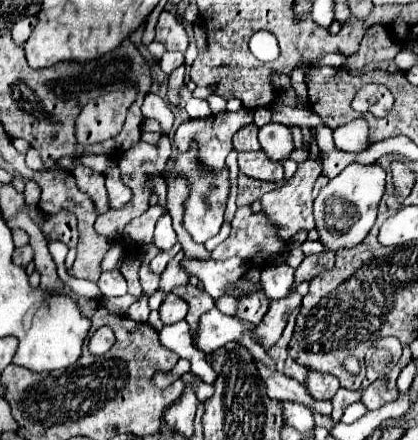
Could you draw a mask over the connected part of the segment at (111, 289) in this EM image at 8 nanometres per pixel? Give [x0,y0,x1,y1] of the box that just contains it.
[98,269,128,297]

